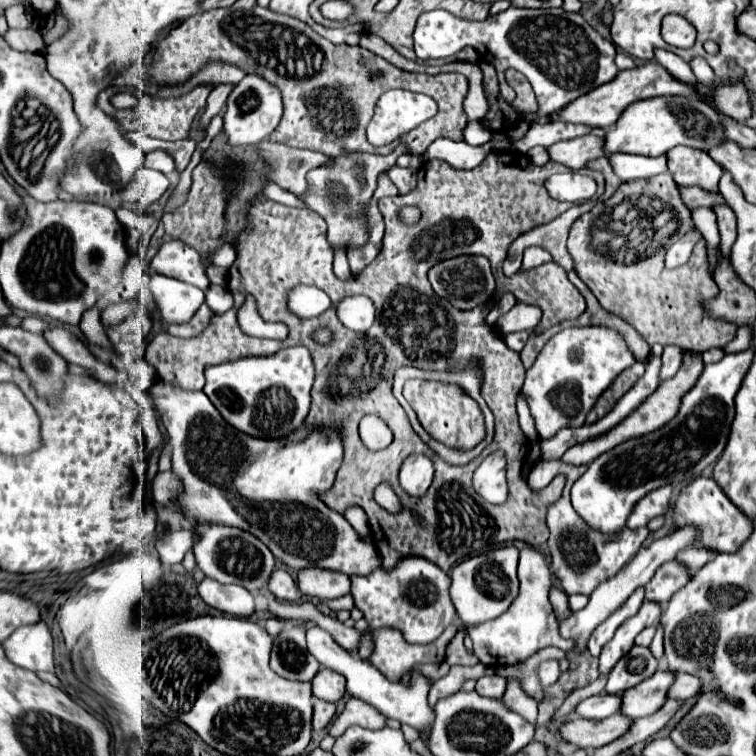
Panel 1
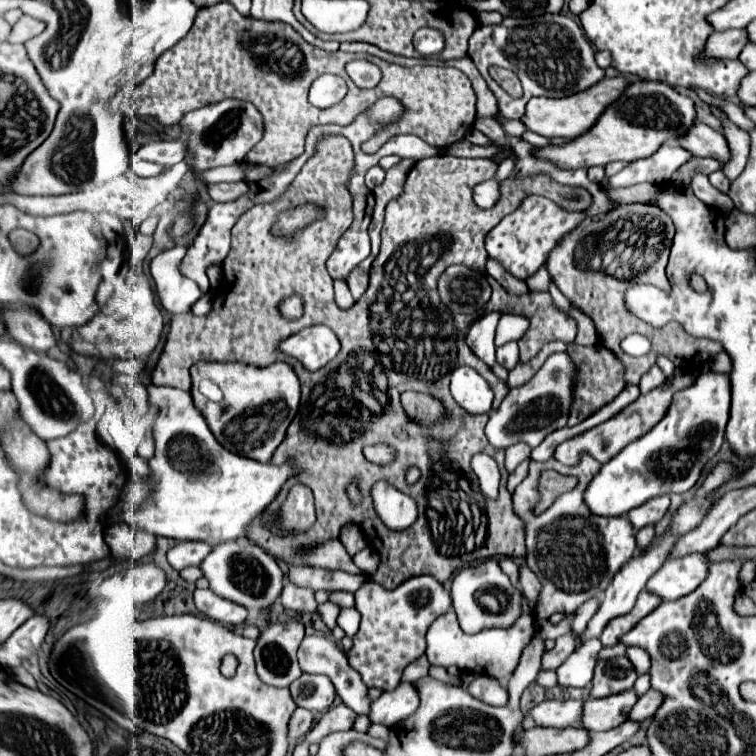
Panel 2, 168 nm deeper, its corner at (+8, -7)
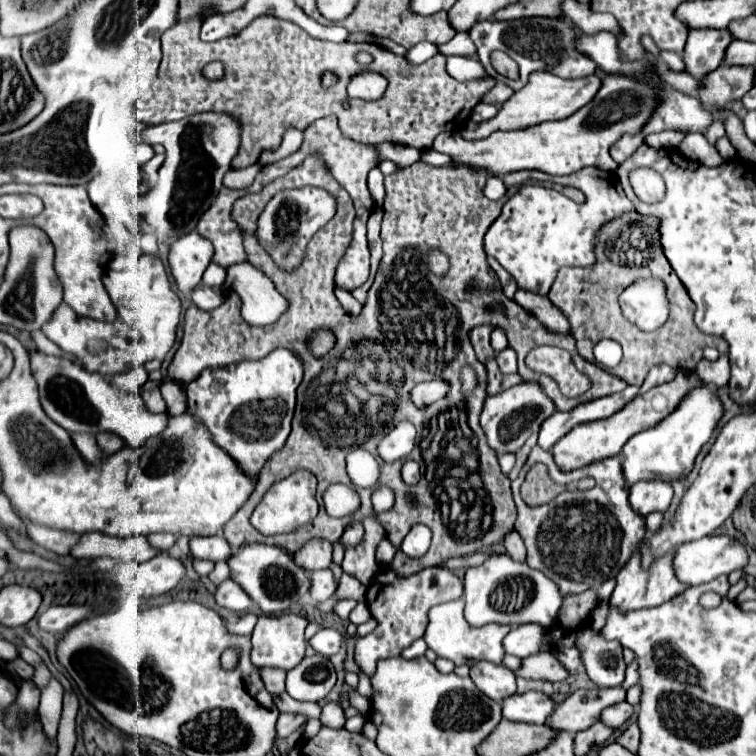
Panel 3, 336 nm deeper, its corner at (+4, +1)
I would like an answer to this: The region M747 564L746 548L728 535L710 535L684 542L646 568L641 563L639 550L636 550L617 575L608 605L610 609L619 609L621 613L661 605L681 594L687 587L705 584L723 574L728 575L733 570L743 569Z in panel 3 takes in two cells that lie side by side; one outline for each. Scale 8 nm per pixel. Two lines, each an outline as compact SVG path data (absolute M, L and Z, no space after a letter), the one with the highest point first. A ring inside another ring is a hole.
M710 535L692 542L684 542L675 548L672 561L675 577L688 587L705 584L723 574L728 575L733 570L743 569L747 564L746 548L728 535Z
M639 550L634 551L632 557L627 561L616 577L616 585L610 596L608 605L610 609L619 609L621 613L631 612L633 610L642 610L646 607L661 605L671 598L681 594L688 586L677 580L673 571L674 551L662 555L661 558L650 563L650 567L643 567L641 563Z

